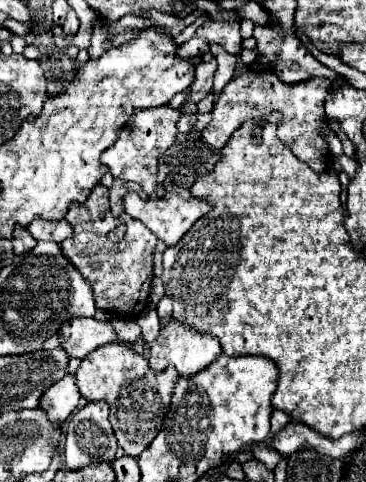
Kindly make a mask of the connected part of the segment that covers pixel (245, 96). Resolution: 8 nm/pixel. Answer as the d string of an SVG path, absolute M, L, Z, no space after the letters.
M261 72L253 76L253 80L245 80L245 74L231 80L223 92L219 94L219 98L215 100L215 108L213 108L213 120L211 124L201 132L201 140L203 144L207 144L209 148L221 150L229 136L249 118L263 118L271 112L283 112L283 120L279 122L279 138L291 146L291 150L295 152L295 156L299 160L303 160L305 164L309 164L309 168L313 168L315 172L319 170L327 170L329 168L329 146L325 144L325 140L319 134L319 128L327 130L327 120L321 120L323 116L323 104L325 104L325 96L337 86L337 82L329 84L329 80L323 78L311 78L307 82L299 82L299 84L285 84L281 82L277 76L273 76L271 72Z

